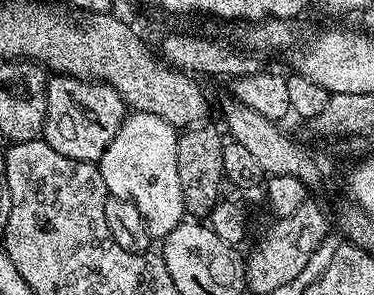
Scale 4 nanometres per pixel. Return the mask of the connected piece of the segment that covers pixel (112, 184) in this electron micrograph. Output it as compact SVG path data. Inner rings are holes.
M139 110L127 113L120 124L120 132L112 136L112 144L97 163L99 172L104 176L107 191L113 197L124 198L140 208L146 226L155 239L165 238L176 224L184 220L186 205L180 192L180 172L176 172L176 148L179 131L168 120L152 116L152 112Z

